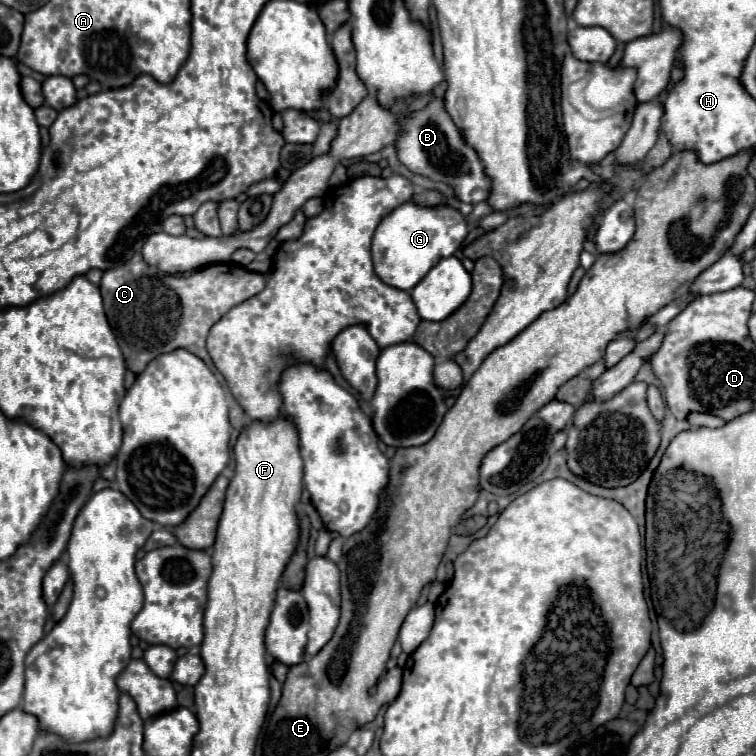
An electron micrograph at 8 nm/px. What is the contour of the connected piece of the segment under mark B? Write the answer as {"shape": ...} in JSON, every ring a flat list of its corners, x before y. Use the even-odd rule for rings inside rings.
{"shape":[[446,82,438,84,432,92,432,100,426,104,426,108,410,114,402,122,402,128,396,138,396,156,398,160,414,174,426,176,434,182,450,184,456,198,466,204,478,204,488,198,490,192,490,180,484,174,484,166,476,152,464,142,460,130,452,122,450,114,444,110,444,92]]}

